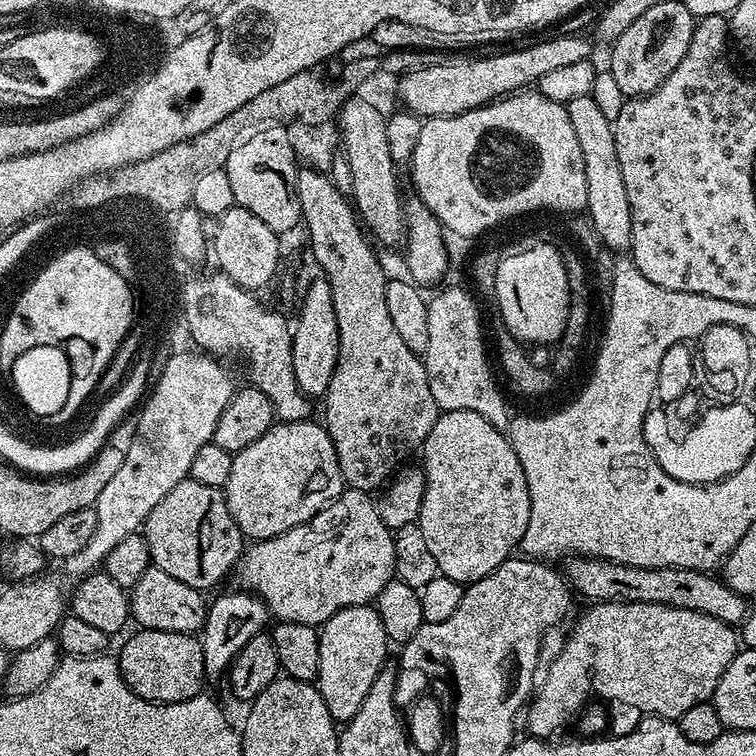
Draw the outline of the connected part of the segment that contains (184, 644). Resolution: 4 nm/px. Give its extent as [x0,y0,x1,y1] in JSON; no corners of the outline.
[118,628,205,704]

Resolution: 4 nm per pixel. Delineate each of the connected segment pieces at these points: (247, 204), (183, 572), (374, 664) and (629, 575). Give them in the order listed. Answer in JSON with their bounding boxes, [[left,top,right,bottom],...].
[[222,126,302,226],[142,478,246,590],[318,604,390,722],[566,556,746,626]]

